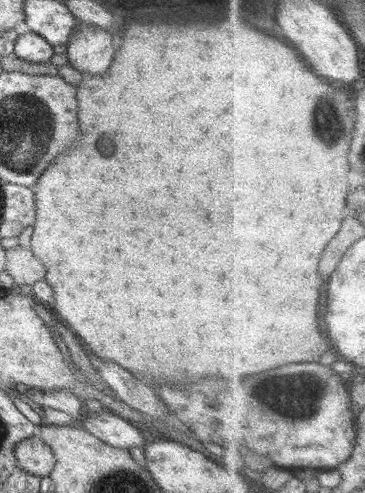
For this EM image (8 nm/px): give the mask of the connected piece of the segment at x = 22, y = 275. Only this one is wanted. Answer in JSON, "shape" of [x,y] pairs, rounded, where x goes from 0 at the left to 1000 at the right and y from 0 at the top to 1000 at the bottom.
{"shape":[[[55,499],[16,511],[16,548],[38,566],[41,578],[85,578],[123,566],[123,535],[82,507],[55,513]]]}

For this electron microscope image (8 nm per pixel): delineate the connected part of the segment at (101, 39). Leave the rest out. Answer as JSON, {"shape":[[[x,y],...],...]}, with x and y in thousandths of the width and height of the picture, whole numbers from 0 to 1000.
{"shape":[[[214,43],[181,87],[192,130],[225,148],[285,150],[315,112],[307,67],[244,45]]]}

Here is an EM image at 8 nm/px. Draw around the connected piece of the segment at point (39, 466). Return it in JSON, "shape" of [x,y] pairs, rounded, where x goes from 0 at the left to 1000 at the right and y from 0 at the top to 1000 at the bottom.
{"shape":[[[110,884],[58,892],[38,907],[41,927],[52,943],[82,961],[107,968],[134,966],[156,943],[156,929],[142,911]]]}

